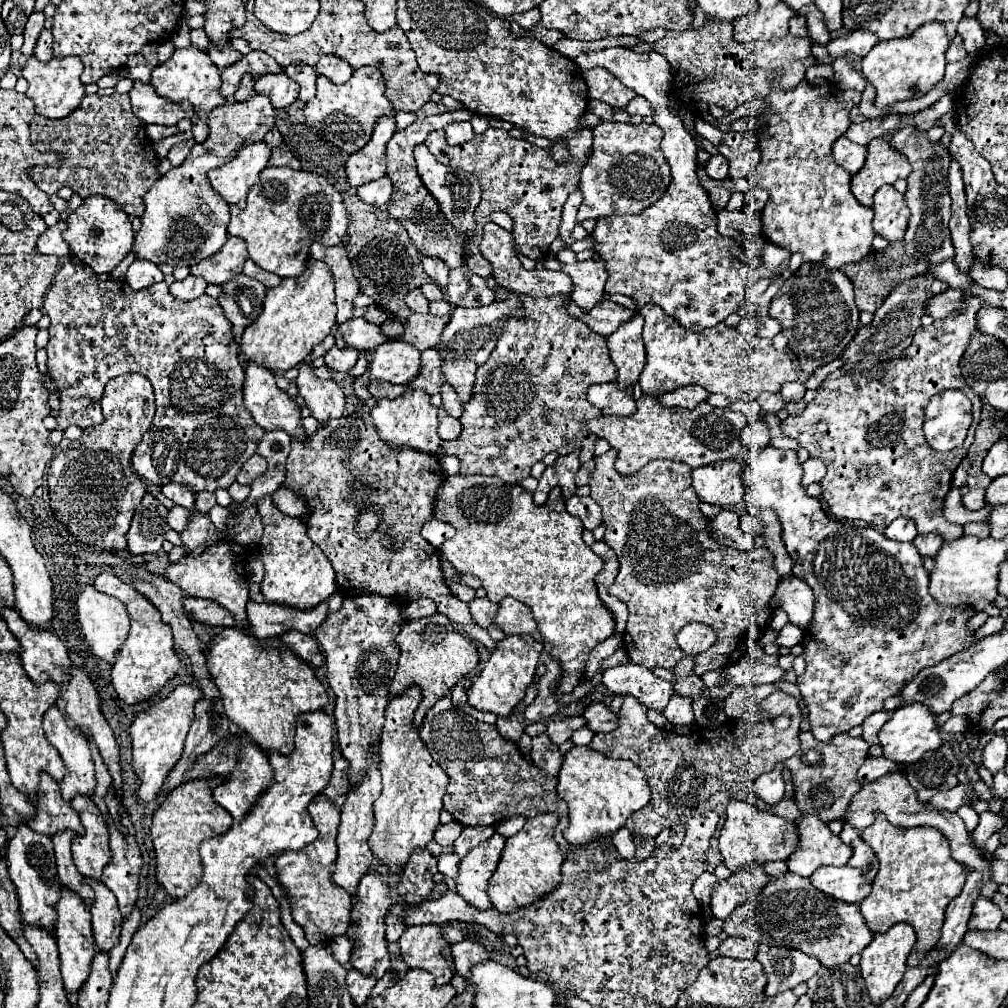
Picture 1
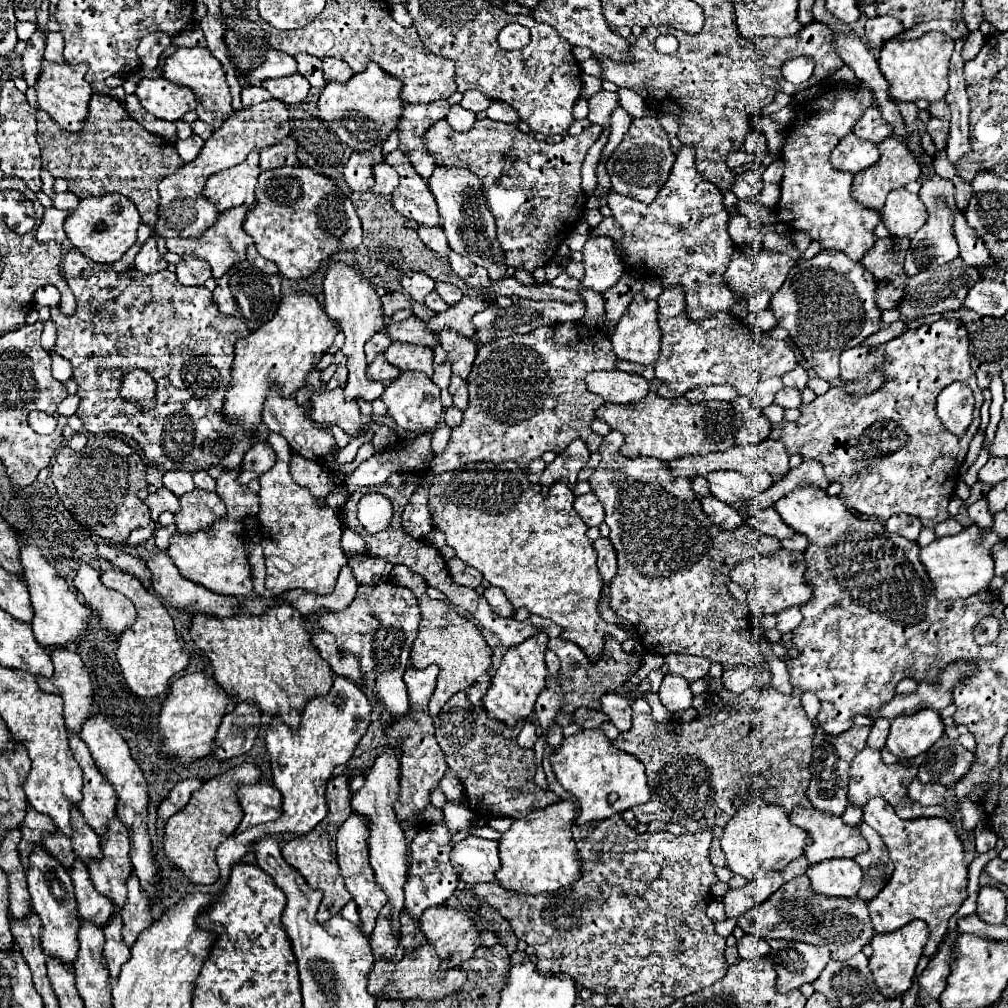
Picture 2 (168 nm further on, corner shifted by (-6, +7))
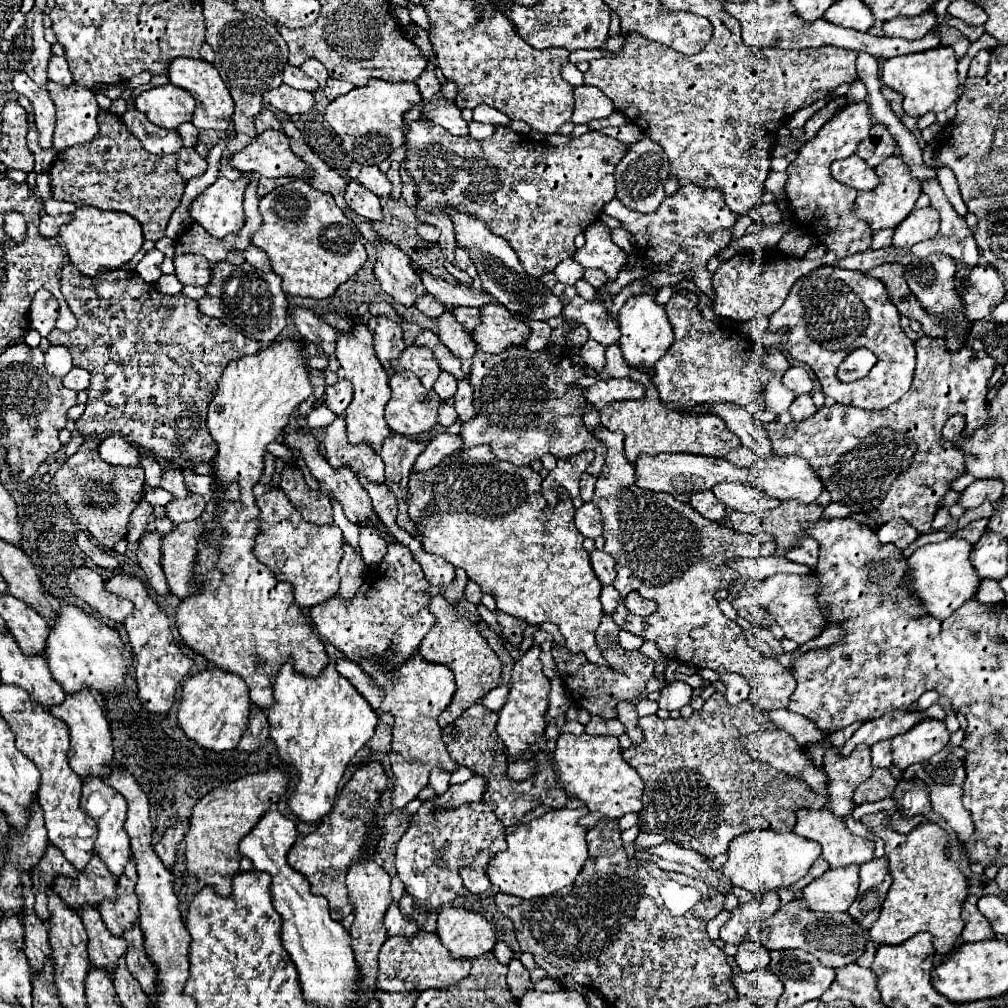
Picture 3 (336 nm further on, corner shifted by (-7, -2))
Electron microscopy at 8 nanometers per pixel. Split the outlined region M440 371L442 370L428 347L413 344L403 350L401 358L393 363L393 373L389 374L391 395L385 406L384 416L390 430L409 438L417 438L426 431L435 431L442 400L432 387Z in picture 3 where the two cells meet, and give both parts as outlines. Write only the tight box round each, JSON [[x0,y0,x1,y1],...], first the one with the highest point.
[[393,345,442,389],[384,372,442,438]]

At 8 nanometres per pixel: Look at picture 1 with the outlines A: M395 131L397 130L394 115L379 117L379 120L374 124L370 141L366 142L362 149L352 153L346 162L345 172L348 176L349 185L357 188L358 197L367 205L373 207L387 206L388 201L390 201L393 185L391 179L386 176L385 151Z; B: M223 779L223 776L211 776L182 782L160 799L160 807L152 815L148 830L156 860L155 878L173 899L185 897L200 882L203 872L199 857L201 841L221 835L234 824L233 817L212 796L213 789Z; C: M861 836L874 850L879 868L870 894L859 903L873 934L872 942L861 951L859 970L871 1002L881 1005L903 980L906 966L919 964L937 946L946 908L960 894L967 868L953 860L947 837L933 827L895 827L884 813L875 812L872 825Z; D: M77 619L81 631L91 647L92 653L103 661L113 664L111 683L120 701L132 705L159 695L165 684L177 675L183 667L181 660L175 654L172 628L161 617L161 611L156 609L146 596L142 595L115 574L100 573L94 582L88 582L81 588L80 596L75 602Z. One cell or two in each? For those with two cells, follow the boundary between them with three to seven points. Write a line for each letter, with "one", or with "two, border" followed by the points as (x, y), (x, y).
A: two, border (385, 176), (369, 180), (357, 188)
B: one
C: two, border (873, 934), (883, 932), (896, 922), (907, 922), (916, 938), (905, 960), (906, 965)
D: two, border (92, 583), (100, 592), (117, 598), (123, 604), (129, 618), (126, 638), (112, 663)

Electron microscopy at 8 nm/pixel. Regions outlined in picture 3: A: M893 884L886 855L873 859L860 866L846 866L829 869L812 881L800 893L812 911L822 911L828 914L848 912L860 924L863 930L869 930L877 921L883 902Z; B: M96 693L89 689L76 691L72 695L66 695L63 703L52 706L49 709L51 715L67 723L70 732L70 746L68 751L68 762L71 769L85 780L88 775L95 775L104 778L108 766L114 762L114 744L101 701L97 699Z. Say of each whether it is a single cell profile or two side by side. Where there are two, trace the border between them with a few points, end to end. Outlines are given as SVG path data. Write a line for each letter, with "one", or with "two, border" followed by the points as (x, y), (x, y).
A: two, border (860, 866), (858, 868), (859, 886), (857, 894), (850, 903), (848, 911)
B: one

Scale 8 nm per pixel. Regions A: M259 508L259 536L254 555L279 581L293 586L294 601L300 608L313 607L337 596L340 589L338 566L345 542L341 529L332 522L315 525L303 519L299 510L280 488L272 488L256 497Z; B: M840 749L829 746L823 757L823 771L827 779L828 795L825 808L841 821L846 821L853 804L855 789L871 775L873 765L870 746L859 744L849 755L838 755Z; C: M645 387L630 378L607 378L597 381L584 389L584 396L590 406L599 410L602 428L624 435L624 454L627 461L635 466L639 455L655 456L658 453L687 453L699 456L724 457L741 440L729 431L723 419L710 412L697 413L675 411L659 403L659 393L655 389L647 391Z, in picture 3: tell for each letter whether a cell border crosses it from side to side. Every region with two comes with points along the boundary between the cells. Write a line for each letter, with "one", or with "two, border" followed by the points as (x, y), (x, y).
A: one
B: one
C: two, border (645, 396), (640, 399), (608, 402), (599, 410)

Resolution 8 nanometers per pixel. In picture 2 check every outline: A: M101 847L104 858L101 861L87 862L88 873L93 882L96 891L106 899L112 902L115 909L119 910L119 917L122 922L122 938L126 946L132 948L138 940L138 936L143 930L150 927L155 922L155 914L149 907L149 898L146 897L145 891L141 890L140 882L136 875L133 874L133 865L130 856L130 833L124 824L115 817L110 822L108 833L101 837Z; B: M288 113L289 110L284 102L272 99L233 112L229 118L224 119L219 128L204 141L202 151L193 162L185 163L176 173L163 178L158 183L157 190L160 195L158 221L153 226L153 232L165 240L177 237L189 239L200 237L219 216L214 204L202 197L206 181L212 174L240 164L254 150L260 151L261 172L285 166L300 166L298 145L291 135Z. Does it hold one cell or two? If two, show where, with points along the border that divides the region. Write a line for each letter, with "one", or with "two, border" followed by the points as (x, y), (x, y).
A: two, border (132, 872), (125, 882), (126, 900), (120, 911)
B: two, border (290, 135), (288, 134), (273, 145), (265, 147), (260, 151)

